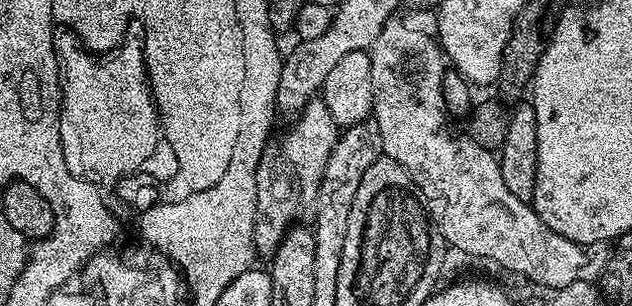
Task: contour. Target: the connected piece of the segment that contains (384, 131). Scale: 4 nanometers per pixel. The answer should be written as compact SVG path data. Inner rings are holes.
M392 17L385 21L381 33L377 35L377 39L373 41L369 48L371 56L371 72L373 73L373 105L371 106L373 118L377 129L381 129L381 141L383 142L383 155L388 159L397 161L411 175L411 180L415 182L418 194L425 200L425 210L440 235L443 236L444 244L456 247L459 251L464 251L467 255L476 255L477 258L492 259L501 267L508 267L511 271L516 271L519 275L524 275L527 279L532 279L535 283L540 283L543 287L553 287L552 289L560 289L573 282L589 282L595 283L602 280L603 271L607 267L607 262L611 260L611 251L602 243L574 243L565 237L561 237L561 233L553 233L553 229L549 229L549 225L545 225L545 221L541 221L541 217L534 209L534 206L528 200L521 197L515 197L505 185L505 180L501 177L501 169L499 168L499 160L496 152L485 150L477 141L473 141L466 134L454 135L451 127L447 124L449 120L449 112L445 105L445 97L441 93L441 81L445 70L445 56L443 48L439 46L434 38L431 39L419 27L414 27L411 23L406 23L400 17Z

